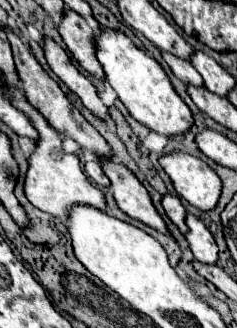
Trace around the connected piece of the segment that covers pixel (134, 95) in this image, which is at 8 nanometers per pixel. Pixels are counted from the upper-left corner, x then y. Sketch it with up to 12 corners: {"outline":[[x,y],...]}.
{"outline":[[102,30],[96,56],[134,120],[166,138],[192,112],[162,66]]}

